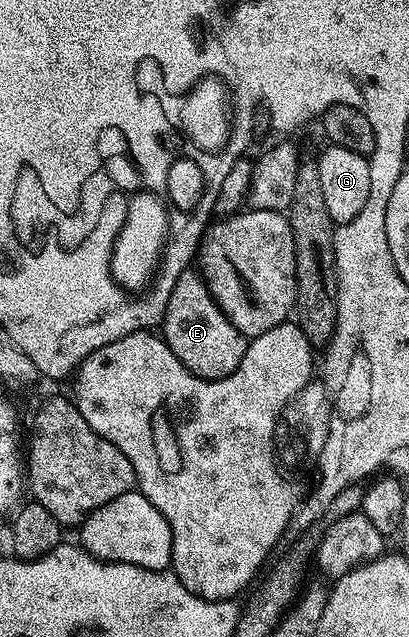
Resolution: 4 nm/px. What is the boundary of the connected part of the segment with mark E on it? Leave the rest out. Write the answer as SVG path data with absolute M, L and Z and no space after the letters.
M195 269L182 271L176 282L171 283L171 288L162 319L162 337L170 352L174 352L180 363L199 378L225 378L233 374L238 364L242 364L249 339L234 328Z

